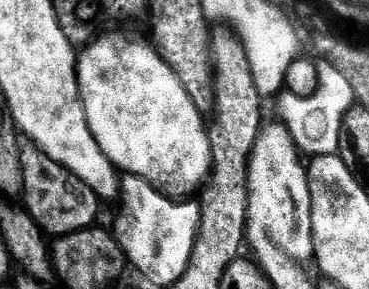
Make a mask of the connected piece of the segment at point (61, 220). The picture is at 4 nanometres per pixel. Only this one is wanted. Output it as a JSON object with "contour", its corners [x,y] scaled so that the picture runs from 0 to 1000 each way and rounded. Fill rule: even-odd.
{"contour":[[[57,512],[57,592],[62,595],[62,651],[57,678],[60,720],[106,775],[130,824],[157,827],[222,792],[249,789],[268,751],[274,699],[268,678],[209,606],[190,599],[165,564],[133,550],[100,512]]]}

